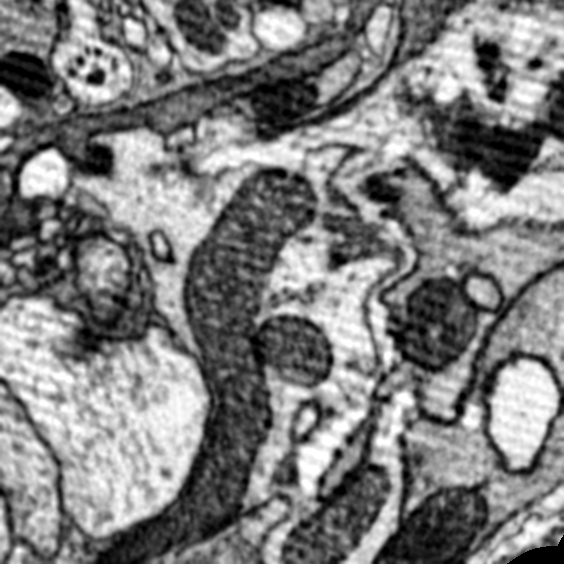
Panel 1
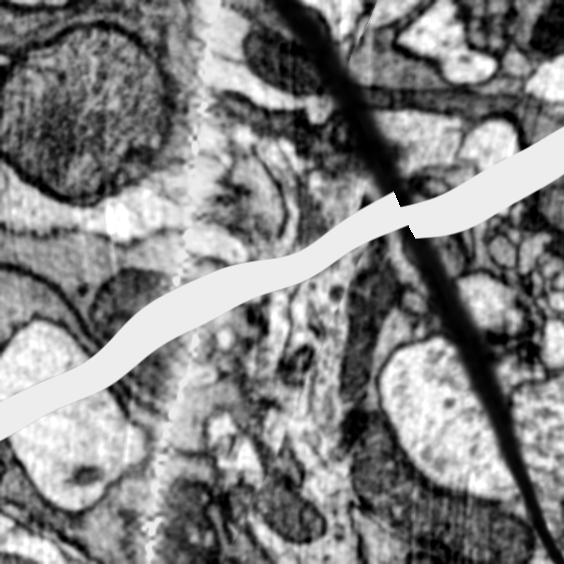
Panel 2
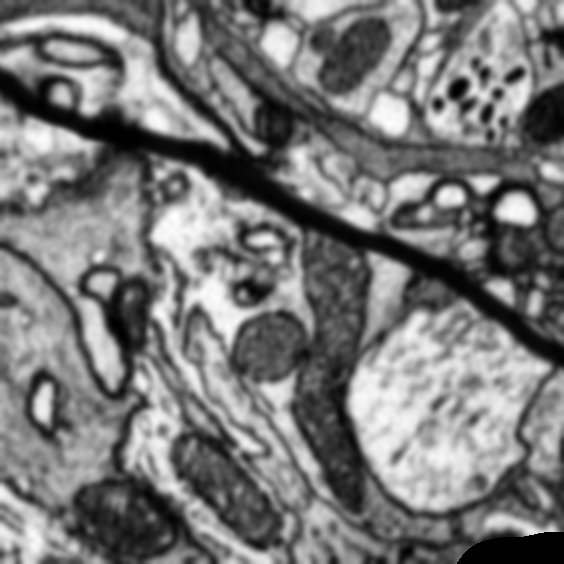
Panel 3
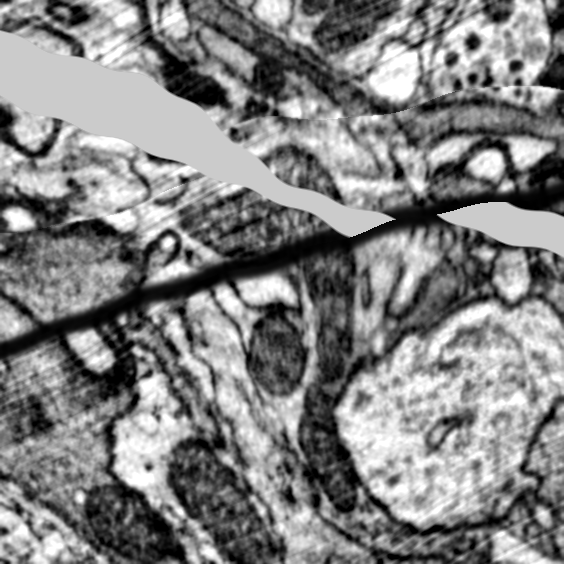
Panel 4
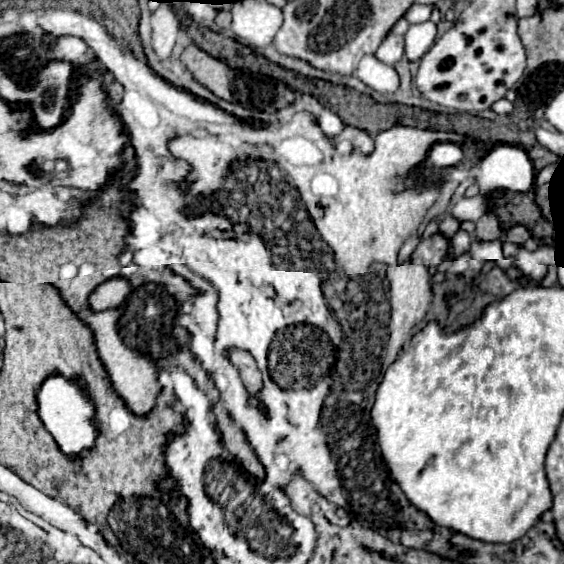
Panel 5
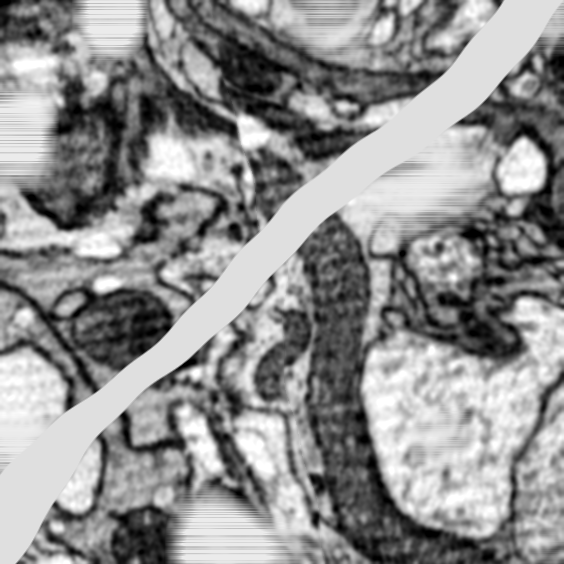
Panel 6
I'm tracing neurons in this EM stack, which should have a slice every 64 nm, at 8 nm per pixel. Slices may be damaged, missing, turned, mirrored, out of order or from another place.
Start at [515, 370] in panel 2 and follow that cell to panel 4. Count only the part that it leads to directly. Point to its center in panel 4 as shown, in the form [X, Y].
[501, 369]

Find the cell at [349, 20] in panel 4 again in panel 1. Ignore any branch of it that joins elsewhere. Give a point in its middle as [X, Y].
[206, 30]

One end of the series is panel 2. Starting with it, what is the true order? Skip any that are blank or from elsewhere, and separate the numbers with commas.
2, 6, 1, 5, 3, 4

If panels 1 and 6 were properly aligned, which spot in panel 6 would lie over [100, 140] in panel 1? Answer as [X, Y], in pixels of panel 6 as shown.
[473, 133]

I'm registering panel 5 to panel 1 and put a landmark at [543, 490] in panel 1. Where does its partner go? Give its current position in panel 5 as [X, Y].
[59, 497]

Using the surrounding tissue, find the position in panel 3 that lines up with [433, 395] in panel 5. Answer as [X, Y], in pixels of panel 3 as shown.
[411, 380]

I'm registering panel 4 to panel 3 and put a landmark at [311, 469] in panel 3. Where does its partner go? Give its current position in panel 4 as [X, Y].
[312, 492]

